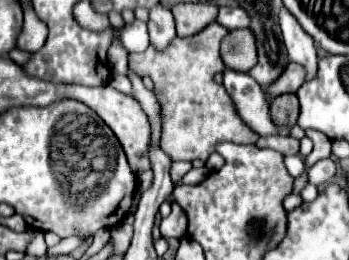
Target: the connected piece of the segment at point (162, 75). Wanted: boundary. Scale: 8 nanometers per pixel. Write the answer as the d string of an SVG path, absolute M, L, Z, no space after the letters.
M212 24L208 26L208 30L196 34L196 38L176 38L176 42L172 42L172 46L168 46L168 50L158 52L152 50L152 46L142 52L142 54L130 54L128 62L130 68L134 72L138 72L140 76L150 76L154 80L154 88L156 94L160 96L160 100L164 102L164 126L162 126L162 146L164 150L168 150L168 154L174 160L208 160L208 156L214 152L214 144L220 140L228 140L228 142L236 142L236 144L256 144L256 140L260 138L238 114L232 98L224 92L222 86L214 84L214 74L222 72L226 66L222 62L220 56L220 44L222 40L228 36L230 30L226 30L220 24Z

